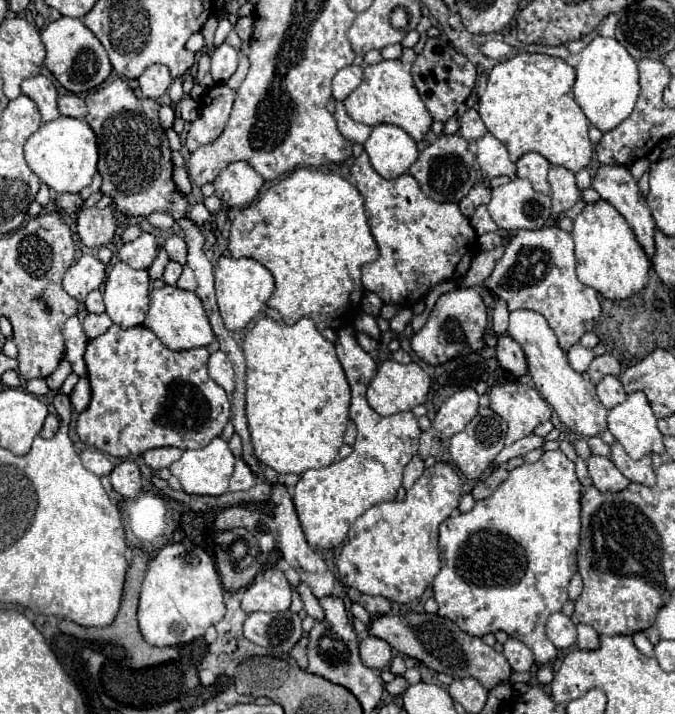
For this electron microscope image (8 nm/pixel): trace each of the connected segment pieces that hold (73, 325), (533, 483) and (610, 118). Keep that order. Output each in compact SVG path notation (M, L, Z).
M69 318L63 326L63 338L65 338L65 360L71 364L73 372L81 378L87 376L87 366L85 366L85 360L83 360L83 354L85 354L85 348L87 348L87 336L81 328L81 322L79 318Z
M555 450L555 452L545 452L541 456L541 460L537 460L535 464L523 464L515 470L509 472L509 478L489 496L489 498L483 498L483 500L477 500L475 502L475 508L471 512L457 512L453 516L449 516L441 528L439 528L439 546L441 546L441 572L435 576L433 580L433 596L439 604L439 616L443 618L449 618L451 622L455 622L463 632L471 634L471 636L485 636L489 632L507 632L511 638L519 638L523 644L527 644L533 654L535 654L535 662L537 664L547 664L555 658L557 654L557 648L551 644L551 640L547 638L545 634L545 622L549 618L549 614L553 612L561 612L561 606L569 600L567 598L567 586L569 586L569 580L571 576L575 574L577 570L577 546L579 546L579 528L581 528L581 522L579 522L579 496L581 496L581 484L575 476L575 464L561 452L561 450Z
M597 36L581 54L583 56L575 68L575 102L583 108L587 120L593 126L597 126L601 132L609 132L617 128L633 112L635 100L639 96L637 64L615 38Z

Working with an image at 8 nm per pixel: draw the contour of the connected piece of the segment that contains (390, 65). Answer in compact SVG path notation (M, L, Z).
M405 48L399 60L383 60L375 66L363 68L363 82L343 100L347 114L367 126L375 124L395 124L403 128L415 142L421 142L425 134L431 130L431 116L419 98L419 92L411 78L411 64L415 60L413 48Z

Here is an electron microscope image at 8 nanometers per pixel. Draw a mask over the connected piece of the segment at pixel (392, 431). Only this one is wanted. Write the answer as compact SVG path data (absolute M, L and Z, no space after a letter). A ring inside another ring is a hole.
M345 328L337 332L335 340L337 358L345 370L345 376L351 386L351 410L349 416L357 426L357 440L353 444L353 452L333 462L327 468L307 470L301 474L293 502L299 514L299 522L307 536L307 542L319 550L339 546L351 524L371 506L381 502L391 502L397 496L397 488L401 486L403 468L413 458L419 448L419 424L411 412L399 412L395 416L379 416L365 400L367 380L363 374L375 374L375 360L357 344L353 328Z

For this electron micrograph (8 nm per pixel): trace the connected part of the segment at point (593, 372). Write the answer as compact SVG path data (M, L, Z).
M605 352L605 354L597 356L597 358L593 358L593 362L589 364L587 374L589 374L591 382L593 382L593 384L597 384L597 382L599 382L603 376L607 376L607 374L619 376L619 370L621 370L621 366L619 366L617 358L615 358L615 356L611 356L609 352Z

